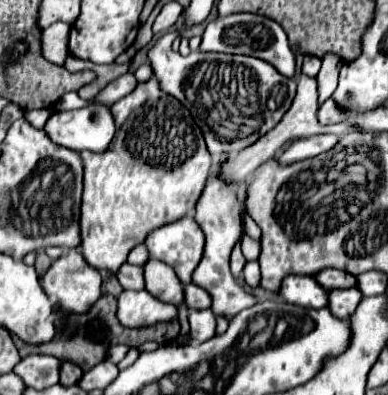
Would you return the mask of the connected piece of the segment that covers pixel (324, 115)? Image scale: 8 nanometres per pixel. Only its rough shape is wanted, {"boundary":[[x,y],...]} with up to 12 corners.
{"boundary":[[331,98],[319,106],[317,120],[325,124],[337,124],[349,118],[339,114],[339,108]]}

